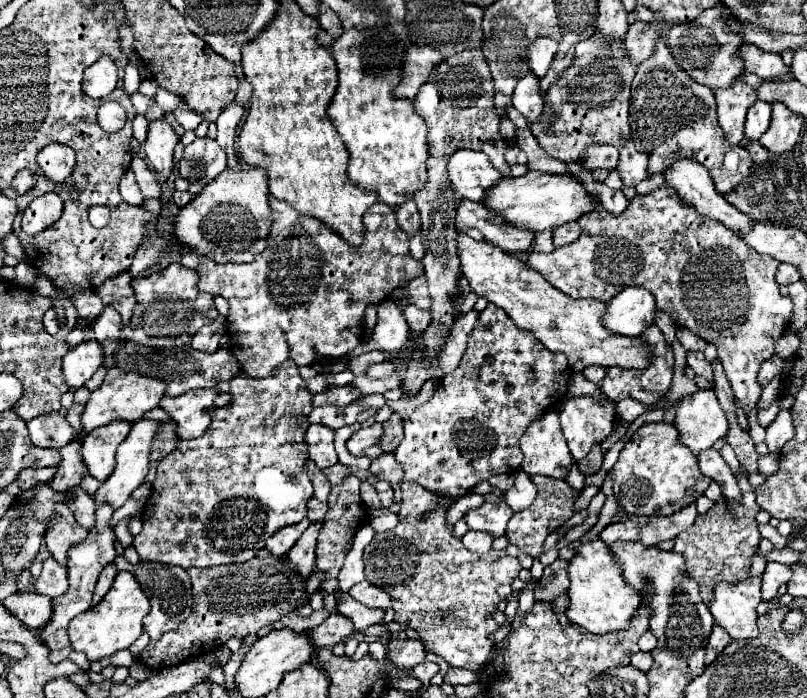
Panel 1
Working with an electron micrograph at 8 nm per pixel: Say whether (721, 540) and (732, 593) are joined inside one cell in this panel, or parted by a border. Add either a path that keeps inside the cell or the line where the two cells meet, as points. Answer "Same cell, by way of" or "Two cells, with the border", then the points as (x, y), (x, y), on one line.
Two cells, with the border (708, 603), (712, 600), (714, 587), (716, 585), (725, 582), (730, 582), (731, 584), (739, 583), (741, 580), (747, 578), (747, 576), (750, 576)

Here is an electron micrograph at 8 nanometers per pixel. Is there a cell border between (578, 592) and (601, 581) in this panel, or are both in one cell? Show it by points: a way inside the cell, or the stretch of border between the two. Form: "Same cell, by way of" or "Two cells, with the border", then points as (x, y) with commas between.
Same cell, by way of (589, 592)

